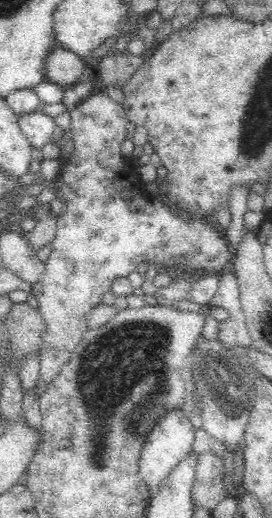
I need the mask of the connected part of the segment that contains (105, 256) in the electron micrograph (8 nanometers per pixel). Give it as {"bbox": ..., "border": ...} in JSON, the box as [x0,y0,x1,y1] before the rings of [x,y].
{"bbox":[30,90,233,395],"border":[[[98,90],[93,92],[91,95],[88,95],[86,98],[83,98],[80,102],[76,103],[72,106],[72,108],[68,109],[71,116],[71,125],[70,125],[70,136],[74,142],[75,151],[72,153],[69,161],[64,161],[60,158],[61,167],[59,173],[57,174],[57,178],[54,179],[49,185],[57,187],[57,194],[55,198],[63,196],[65,200],[65,210],[61,214],[57,216],[56,222],[56,236],[54,236],[54,240],[51,242],[51,253],[45,262],[46,270],[44,270],[44,274],[42,278],[33,285],[30,292],[32,294],[32,298],[35,298],[39,303],[39,313],[42,315],[44,322],[46,322],[46,330],[43,334],[43,340],[45,340],[41,346],[44,346],[44,350],[42,350],[42,356],[40,360],[40,378],[36,382],[37,393],[41,395],[43,390],[46,390],[47,384],[54,380],[58,373],[62,370],[62,366],[68,362],[71,354],[76,350],[82,335],[89,329],[88,325],[86,325],[86,314],[89,314],[90,310],[94,308],[97,304],[102,302],[103,294],[106,292],[110,292],[112,283],[116,280],[116,278],[127,278],[128,275],[132,272],[135,272],[136,267],[140,262],[145,262],[146,264],[154,262],[160,270],[165,272],[173,272],[174,270],[180,271],[190,271],[194,274],[202,275],[204,273],[223,273],[227,271],[230,267],[230,262],[233,260],[233,255],[228,250],[228,242],[224,239],[223,235],[218,233],[212,224],[210,224],[211,219],[208,217],[196,217],[196,215],[188,215],[188,213],[180,213],[180,211],[176,211],[174,207],[170,207],[169,201],[167,200],[167,196],[163,193],[161,194],[144,194],[143,187],[145,182],[137,175],[136,173],[136,163],[133,161],[129,161],[127,156],[122,157],[120,153],[120,146],[122,146],[122,142],[124,142],[126,136],[126,122],[128,122],[128,117],[126,116],[126,111],[122,104],[117,103],[113,99],[111,99],[105,92]]]}

